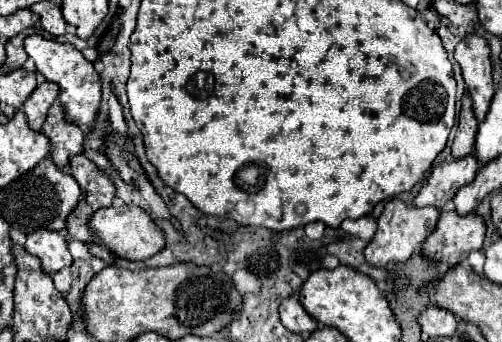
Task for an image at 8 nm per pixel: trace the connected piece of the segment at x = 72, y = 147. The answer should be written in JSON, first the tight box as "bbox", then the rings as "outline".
{"bbox":[42,102,84,174],"outline":[[[60,102],[52,104],[42,132],[46,134],[46,138],[52,144],[52,150],[50,150],[52,162],[64,174],[68,174],[70,172],[70,156],[76,156],[76,154],[84,152],[84,134],[78,126],[68,124],[64,114],[66,112],[60,106]]]}

